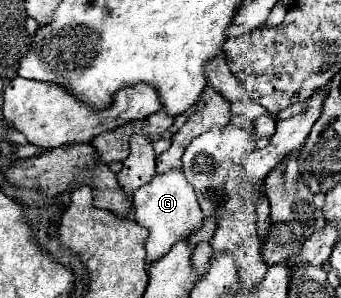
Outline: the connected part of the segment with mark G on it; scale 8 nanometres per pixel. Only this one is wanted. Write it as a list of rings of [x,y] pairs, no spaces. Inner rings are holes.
[[[182,168],[156,172],[146,186],[136,188],[134,220],[140,226],[150,230],[150,236],[146,240],[148,262],[158,260],[158,256],[164,256],[172,248],[172,244],[176,244],[184,236],[188,238],[188,234],[192,234],[196,228],[202,226],[202,212],[200,212],[200,204],[196,200],[196,190],[192,188],[192,184],[188,184]]]

